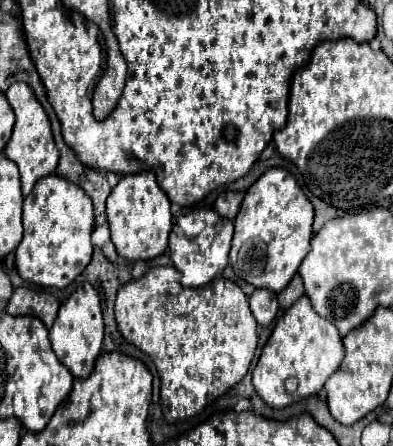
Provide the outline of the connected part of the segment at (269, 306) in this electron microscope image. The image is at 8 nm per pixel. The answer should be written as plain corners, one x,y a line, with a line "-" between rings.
256,289
250,297
250,309
252,309
258,325
268,327
278,313
276,293
270,289

